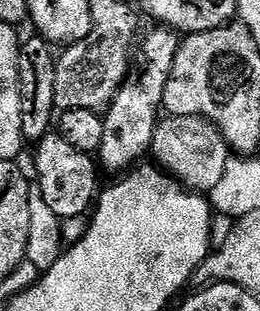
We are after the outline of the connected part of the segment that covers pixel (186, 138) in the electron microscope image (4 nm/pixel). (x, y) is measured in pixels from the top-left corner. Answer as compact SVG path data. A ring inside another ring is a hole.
M177 115L160 120L155 127L150 154L154 162L169 172L184 188L210 193L225 173L229 148L223 134L207 119L196 115Z

